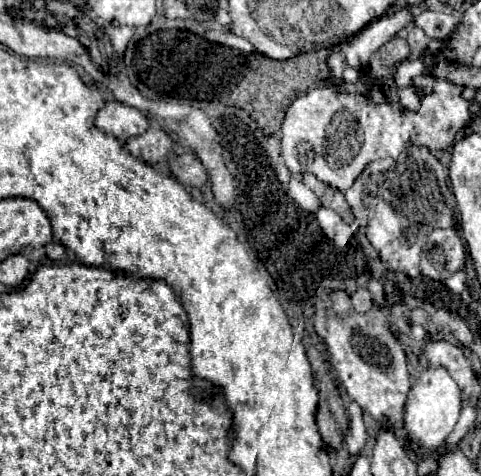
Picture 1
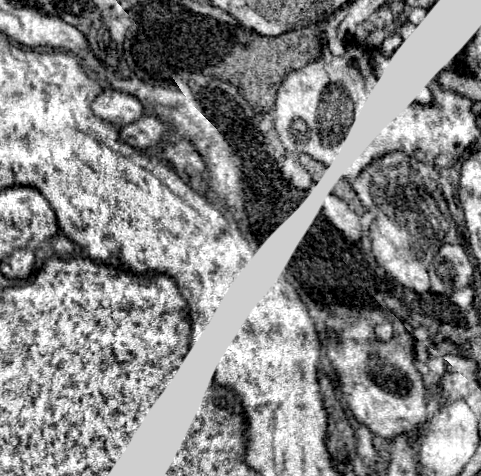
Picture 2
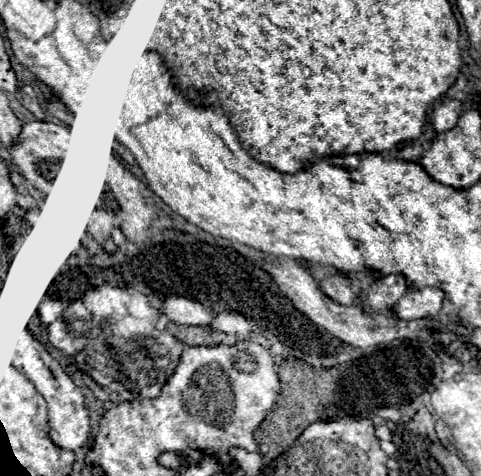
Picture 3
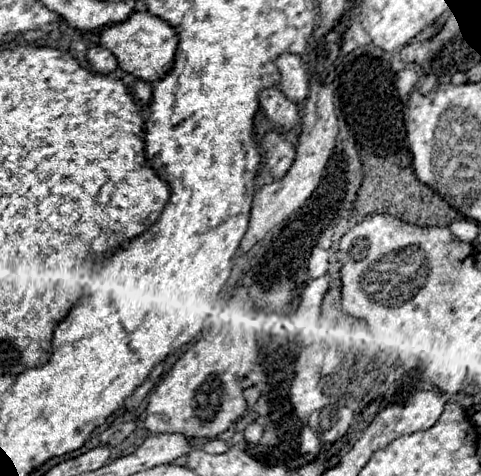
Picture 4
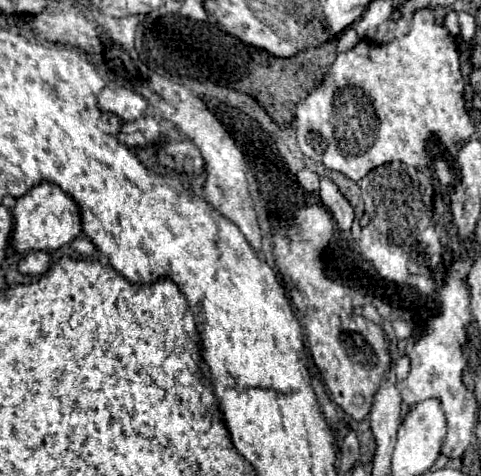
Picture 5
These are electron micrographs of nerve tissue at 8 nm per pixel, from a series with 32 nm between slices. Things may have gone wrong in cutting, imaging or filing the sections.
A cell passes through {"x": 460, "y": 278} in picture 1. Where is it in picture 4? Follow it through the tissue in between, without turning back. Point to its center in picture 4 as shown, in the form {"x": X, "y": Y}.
{"x": 309, "y": 446}

